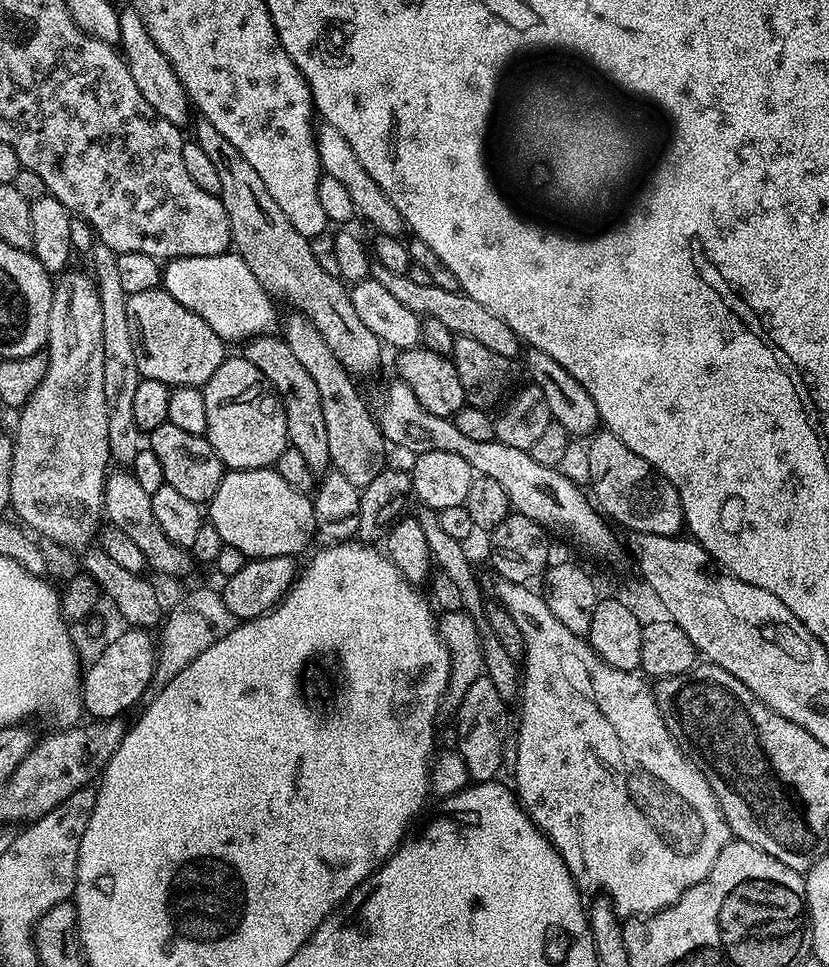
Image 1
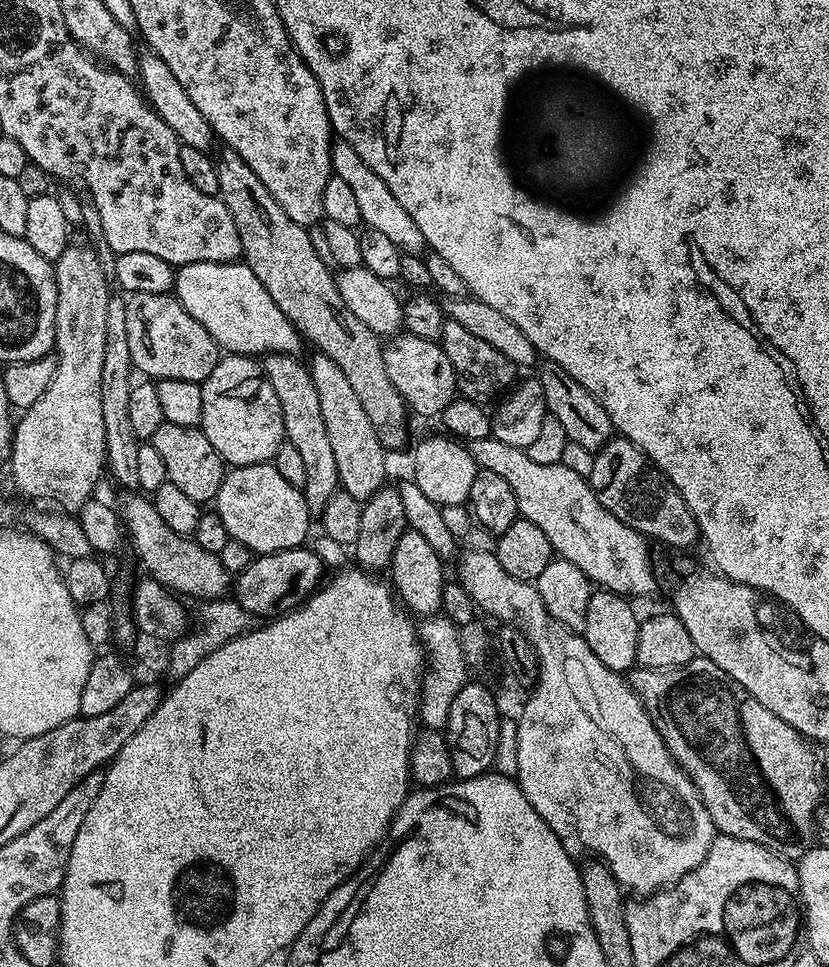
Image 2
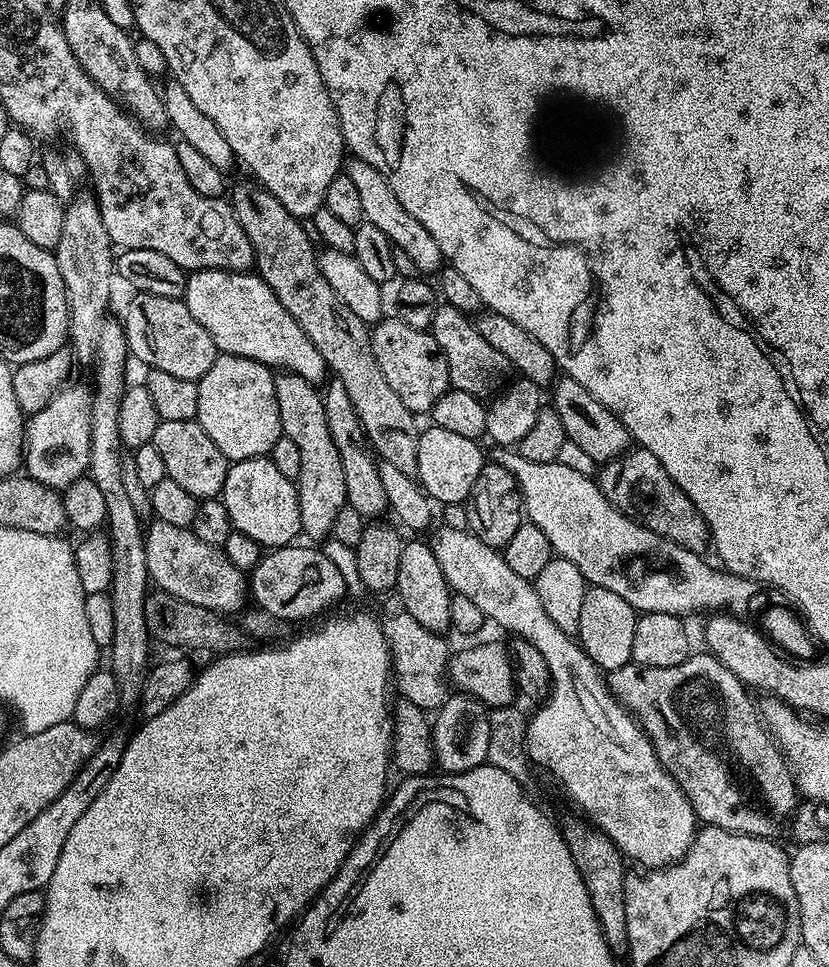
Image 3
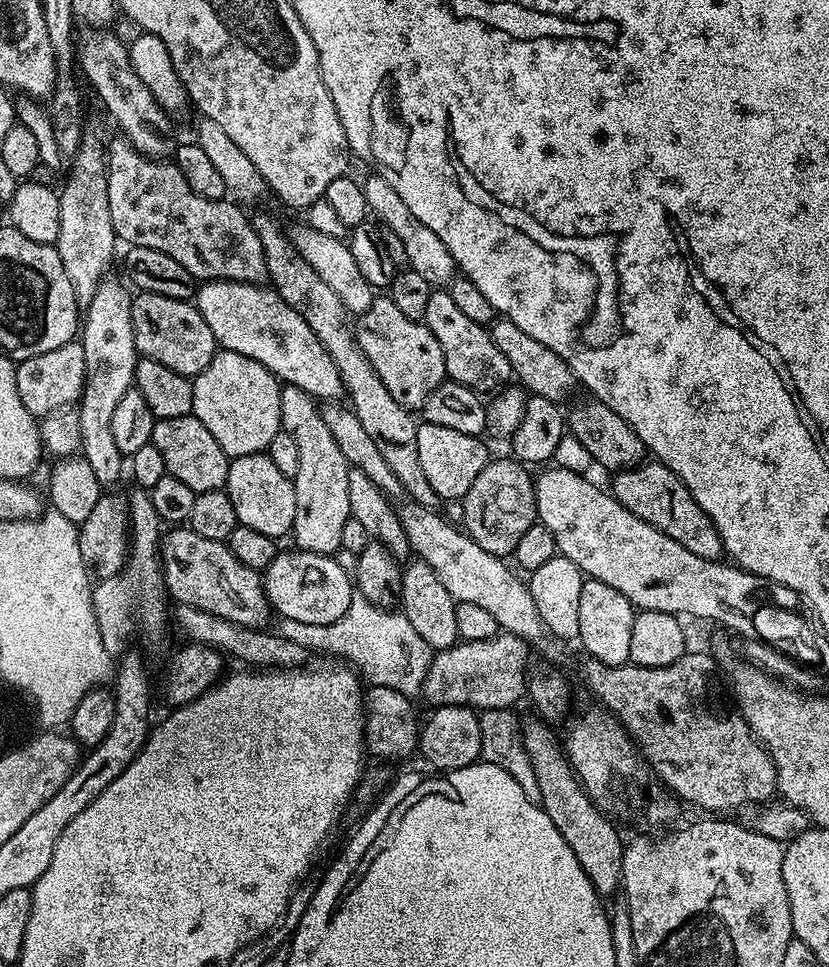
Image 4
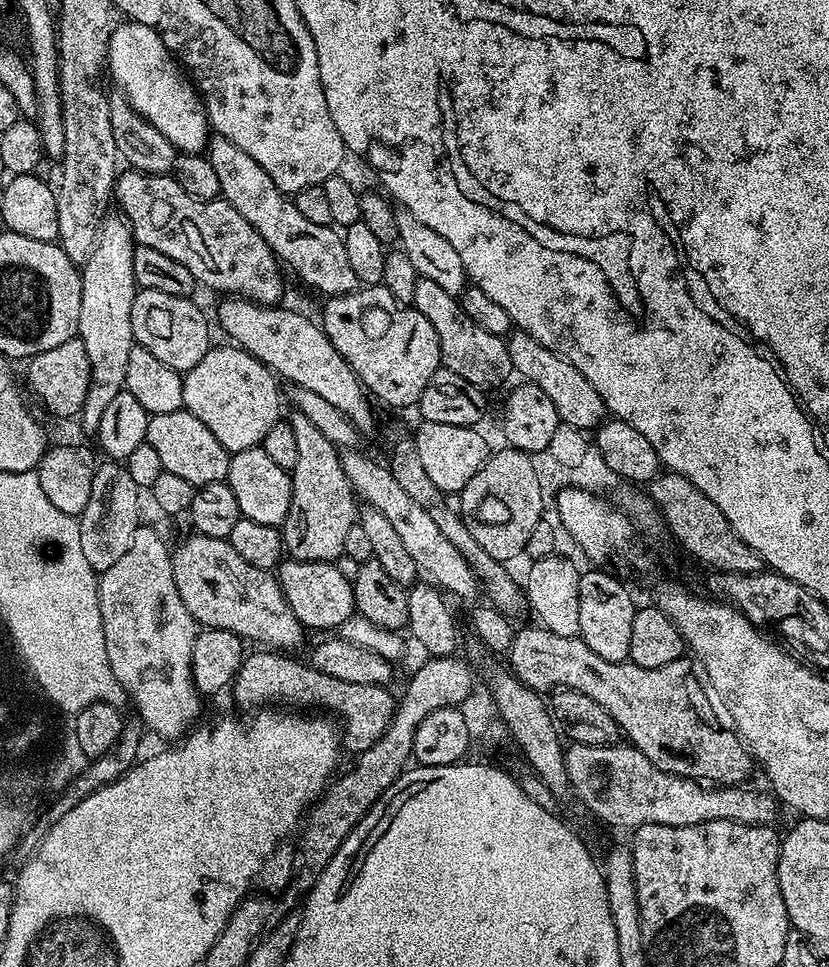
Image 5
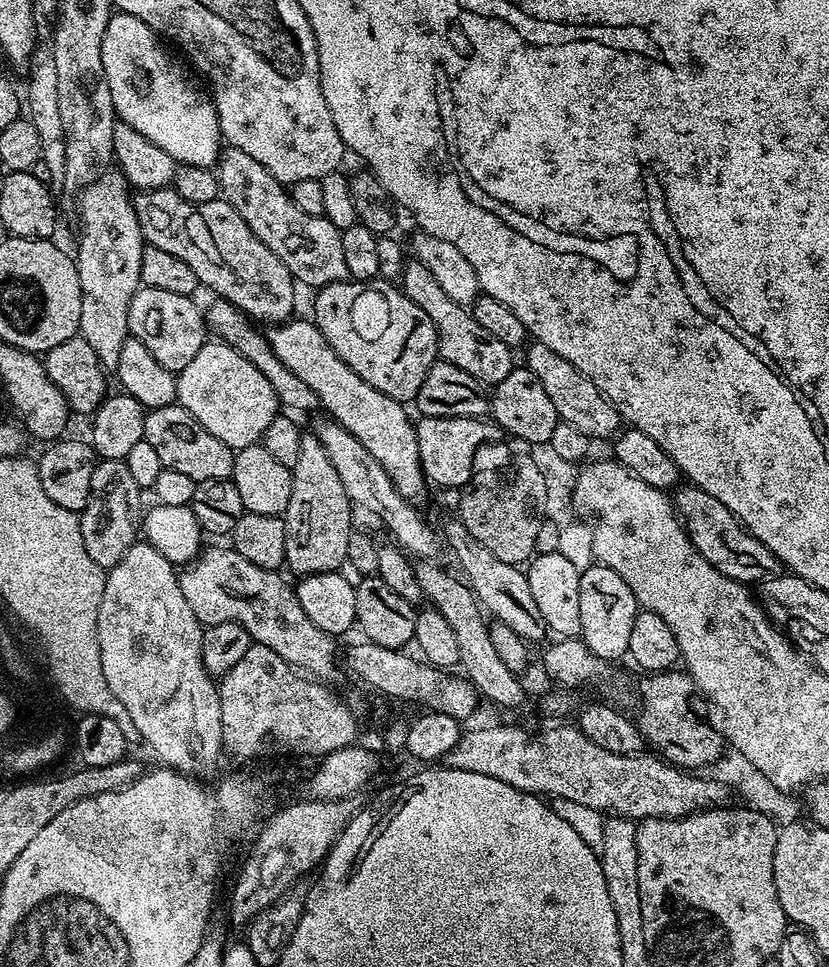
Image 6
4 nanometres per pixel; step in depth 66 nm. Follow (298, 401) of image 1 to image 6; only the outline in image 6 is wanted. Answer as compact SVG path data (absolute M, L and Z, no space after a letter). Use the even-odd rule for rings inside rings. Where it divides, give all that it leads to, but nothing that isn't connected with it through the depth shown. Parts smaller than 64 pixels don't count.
M314 434L302 438L302 454L292 469L290 502L282 513L286 526L287 571L297 572L297 577L313 576L323 572L334 572L345 567L350 546L350 534L354 531L352 523L353 503L338 478L338 470L330 463L322 442Z

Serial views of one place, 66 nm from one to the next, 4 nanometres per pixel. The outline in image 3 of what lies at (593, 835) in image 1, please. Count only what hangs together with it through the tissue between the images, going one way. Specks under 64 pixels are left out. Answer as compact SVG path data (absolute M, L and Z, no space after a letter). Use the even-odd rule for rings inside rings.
M440 528L436 537L431 537L430 543L434 558L438 558L438 566L442 566L442 574L453 593L470 598L470 602L482 610L484 617L491 623L493 620L498 627L513 632L513 637L538 646L542 658L546 658L546 666L550 666L552 688L548 692L548 698L537 707L540 709L536 713L528 716L528 732L524 735L524 744L528 748L529 761L537 769L545 768L560 783L561 790L585 812L581 813L608 835L618 846L621 855L631 863L633 860L640 864L636 866L644 870L677 864L692 849L696 840L696 811L692 808L690 798L686 798L682 786L674 782L672 775L658 760L658 754L640 727L640 721L621 706L619 698L609 688L602 669L584 653L584 649L569 633L554 626L550 614L546 614L546 609L538 599L535 583L516 574L507 565L501 549L482 542L475 531L463 532L460 528Z

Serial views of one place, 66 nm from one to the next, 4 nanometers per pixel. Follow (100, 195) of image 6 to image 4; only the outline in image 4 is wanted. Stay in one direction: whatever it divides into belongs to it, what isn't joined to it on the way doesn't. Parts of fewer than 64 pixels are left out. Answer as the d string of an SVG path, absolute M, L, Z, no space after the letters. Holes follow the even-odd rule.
M111 278L105 279L96 287L94 298L86 305L86 311L82 316L82 343L86 354L86 378L84 379L84 393L78 401L80 413L80 452L84 460L90 462L94 469L94 478L98 478L101 486L112 484L120 476L120 471L125 471L126 460L121 456L118 445L114 443L114 433L110 431L110 421L114 418L114 410L118 407L118 401L122 394L126 394L128 388L134 384L134 370L138 353L134 342L134 326L132 325L133 297L128 296L129 289L123 283L119 284Z

